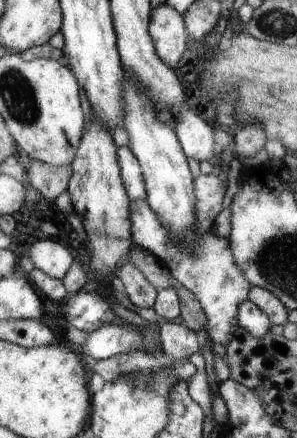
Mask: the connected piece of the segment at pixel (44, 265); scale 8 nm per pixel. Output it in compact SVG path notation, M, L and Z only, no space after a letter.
M51 238L34 242L28 249L28 255L36 268L61 280L76 259L57 239Z

